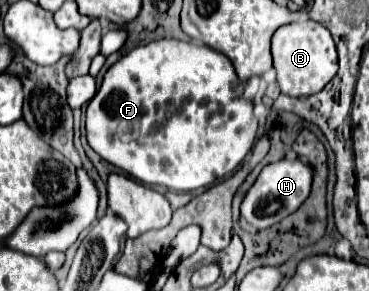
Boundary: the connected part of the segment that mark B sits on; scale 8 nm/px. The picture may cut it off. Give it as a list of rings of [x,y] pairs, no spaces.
[[[301,21],[283,25],[273,35],[273,67],[277,71],[277,83],[281,93],[289,97],[319,93],[337,73],[337,49],[327,27],[317,21]]]

